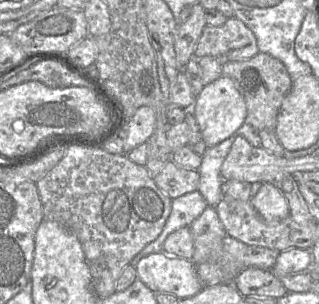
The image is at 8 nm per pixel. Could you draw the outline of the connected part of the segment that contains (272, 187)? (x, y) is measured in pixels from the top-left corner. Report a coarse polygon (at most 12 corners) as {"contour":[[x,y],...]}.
{"contour":[[274,183],[252,184],[250,202],[267,222],[289,216]]}

